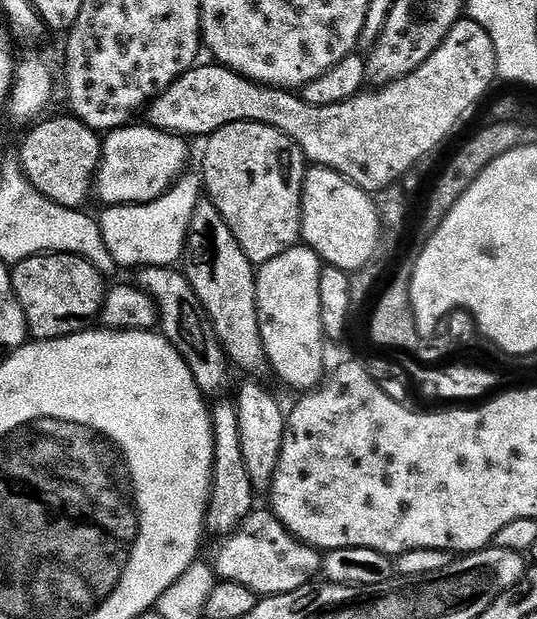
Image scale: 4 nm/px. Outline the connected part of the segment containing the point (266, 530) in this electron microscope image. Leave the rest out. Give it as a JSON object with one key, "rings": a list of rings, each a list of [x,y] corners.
{"rings":[[[255,511],[247,515],[242,524],[229,534],[221,542],[222,550],[218,553],[218,558],[212,561],[214,572],[222,581],[231,581],[232,583],[242,584],[251,590],[255,595],[262,597],[275,597],[281,593],[288,591],[296,591],[300,587],[311,584],[315,580],[314,576],[322,573],[323,554],[315,549],[313,545],[306,544],[284,527],[284,523],[280,523],[280,519],[272,511]]]}

